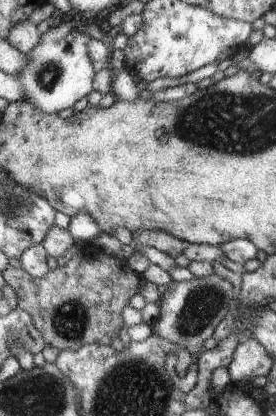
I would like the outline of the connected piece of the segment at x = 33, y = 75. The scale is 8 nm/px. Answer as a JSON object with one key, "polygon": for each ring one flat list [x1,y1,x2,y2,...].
{"polygon":[[75,21,43,26,42,39,31,52,30,65,16,77,24,84,26,99,31,106,44,113,56,115,64,108,71,108,80,98,92,92,94,68,87,54,88,36,80,32]]}

